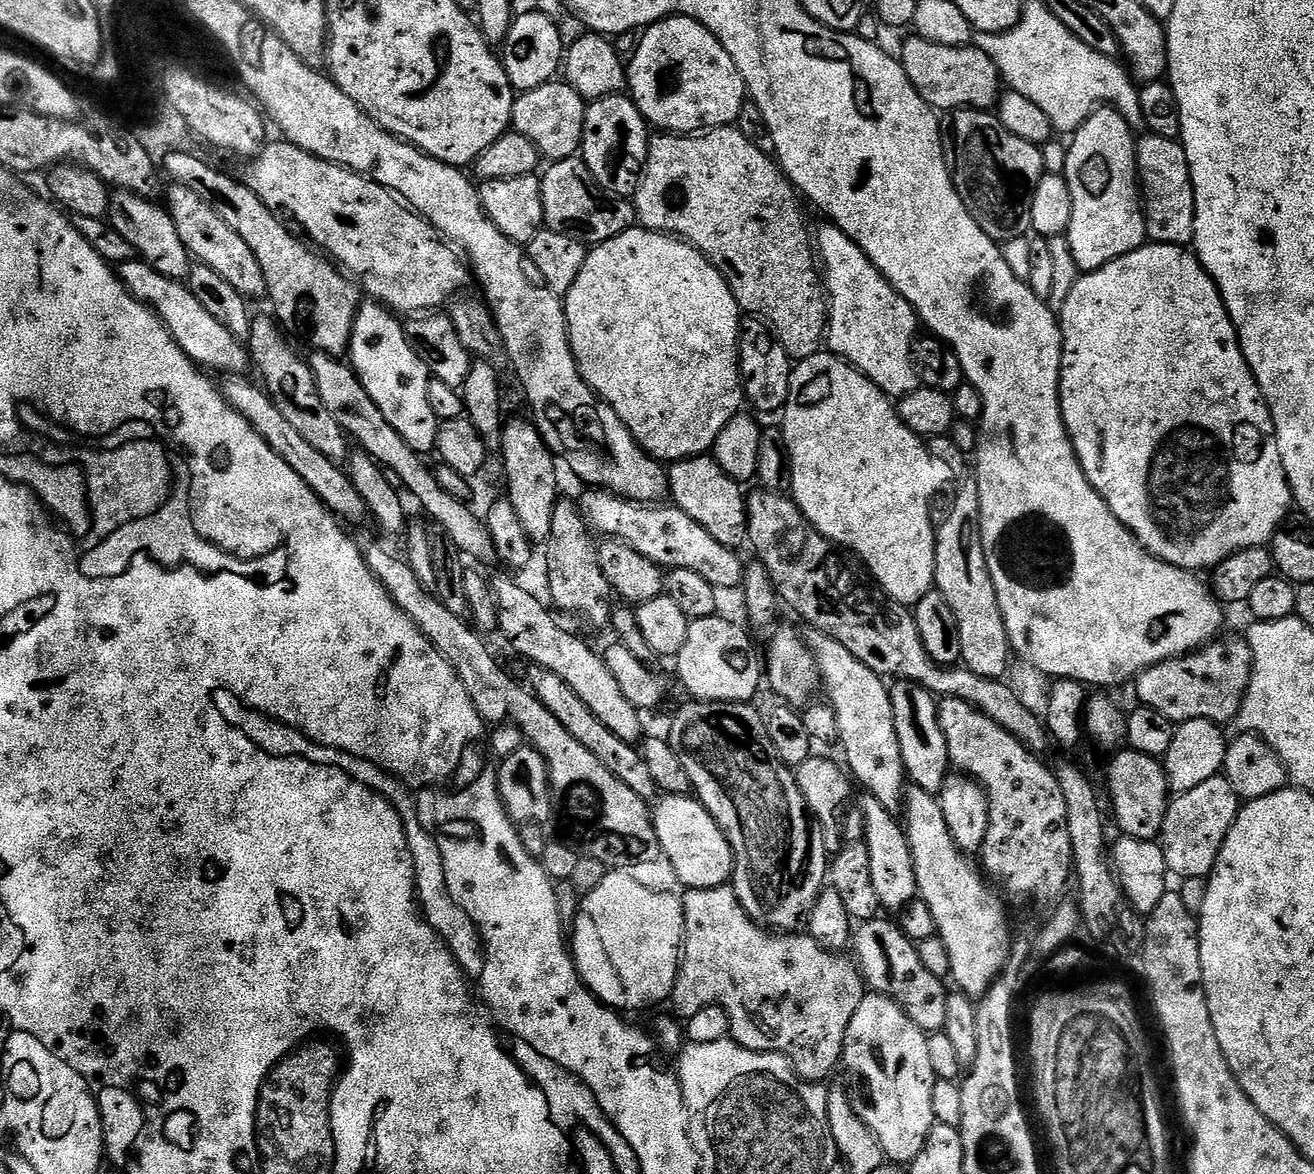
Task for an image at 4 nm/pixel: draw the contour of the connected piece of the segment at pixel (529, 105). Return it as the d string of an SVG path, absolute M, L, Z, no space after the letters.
M549 82L517 95L512 107L511 127L530 138L545 161L565 160L581 151L585 111L586 101L568 83Z

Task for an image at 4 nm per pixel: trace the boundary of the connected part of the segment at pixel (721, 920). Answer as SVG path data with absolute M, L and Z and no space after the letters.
M731 883L719 884L717 888L690 888L683 893L682 899L684 902L684 947L680 958L680 972L676 976L676 985L670 997L670 1005L672 1004L673 1008L671 1008L671 1011L677 1017L687 1018L698 1014L698 1010L702 1010L706 1006L716 1004L722 1010L726 1010L726 1014L730 1018L728 1031L731 1039L735 1040L737 1044L741 1044L742 1047L755 1052L777 1052L782 1054L792 1063L792 1069L802 1079L813 1082L827 1081L827 1076L835 1068L837 1071L838 1065L841 1063L844 1054L844 1039L846 1038L846 1030L850 1026L850 1018L854 1018L854 1010L858 1010L858 1006L863 1002L866 995L866 985L859 968L849 957L847 960L847 955L824 949L812 936L805 934L803 931L784 930L779 932L761 928L760 925L754 923L748 917L746 910L742 910Z

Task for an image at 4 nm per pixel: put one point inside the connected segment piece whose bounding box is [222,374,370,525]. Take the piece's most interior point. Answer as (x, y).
(331, 484)

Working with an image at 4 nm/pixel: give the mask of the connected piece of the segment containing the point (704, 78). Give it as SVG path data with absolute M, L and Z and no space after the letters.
M667 16L651 25L641 36L644 37L641 38L636 53L632 60L630 56L626 64L627 91L653 129L663 130L668 134L700 134L705 130L727 128L737 123L736 119L744 108L744 100L746 104L744 79L738 66L734 66L734 58L726 54L722 42L718 42L718 38L714 38L714 34L706 30L706 26L689 16Z

